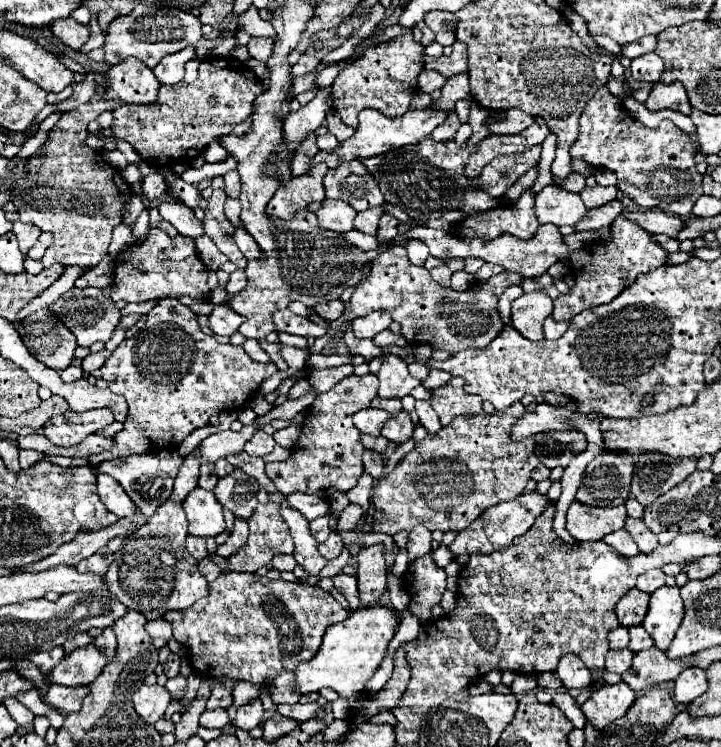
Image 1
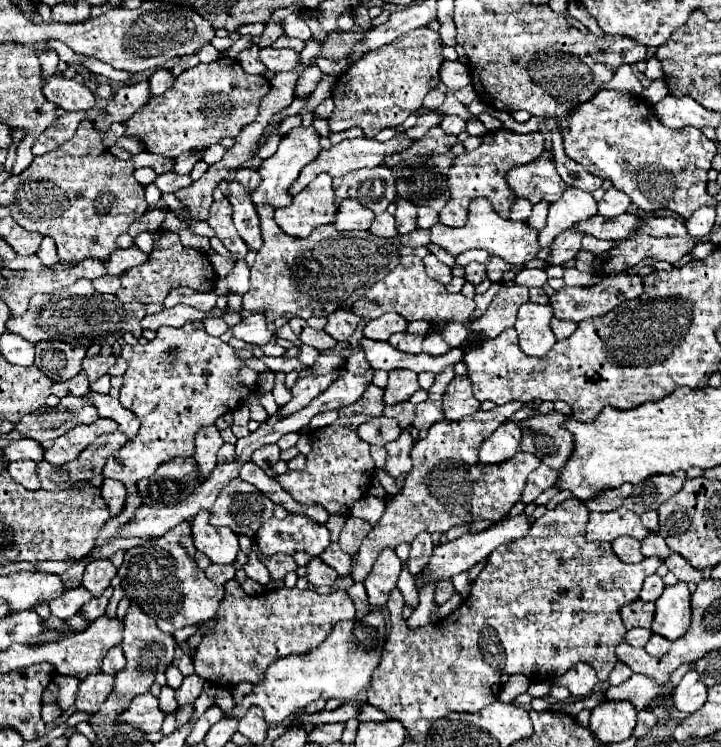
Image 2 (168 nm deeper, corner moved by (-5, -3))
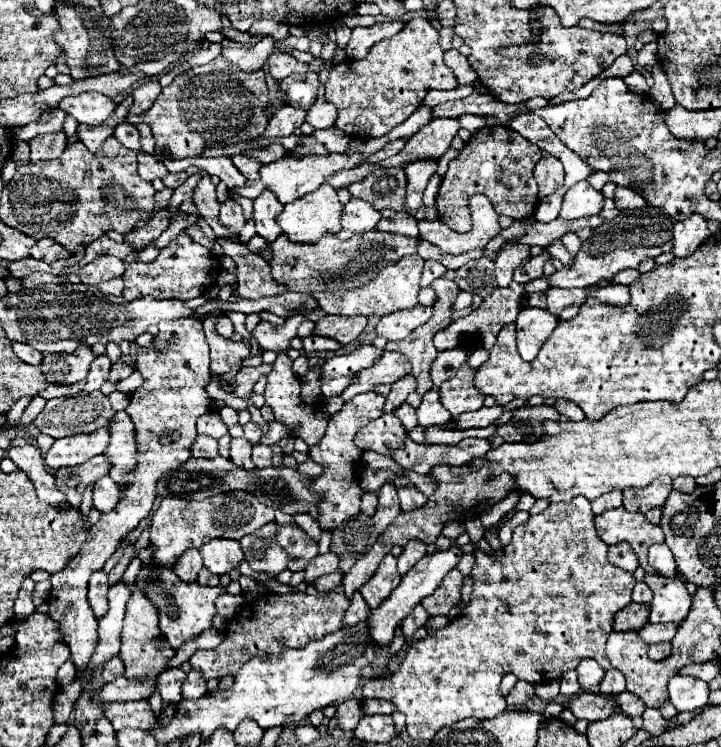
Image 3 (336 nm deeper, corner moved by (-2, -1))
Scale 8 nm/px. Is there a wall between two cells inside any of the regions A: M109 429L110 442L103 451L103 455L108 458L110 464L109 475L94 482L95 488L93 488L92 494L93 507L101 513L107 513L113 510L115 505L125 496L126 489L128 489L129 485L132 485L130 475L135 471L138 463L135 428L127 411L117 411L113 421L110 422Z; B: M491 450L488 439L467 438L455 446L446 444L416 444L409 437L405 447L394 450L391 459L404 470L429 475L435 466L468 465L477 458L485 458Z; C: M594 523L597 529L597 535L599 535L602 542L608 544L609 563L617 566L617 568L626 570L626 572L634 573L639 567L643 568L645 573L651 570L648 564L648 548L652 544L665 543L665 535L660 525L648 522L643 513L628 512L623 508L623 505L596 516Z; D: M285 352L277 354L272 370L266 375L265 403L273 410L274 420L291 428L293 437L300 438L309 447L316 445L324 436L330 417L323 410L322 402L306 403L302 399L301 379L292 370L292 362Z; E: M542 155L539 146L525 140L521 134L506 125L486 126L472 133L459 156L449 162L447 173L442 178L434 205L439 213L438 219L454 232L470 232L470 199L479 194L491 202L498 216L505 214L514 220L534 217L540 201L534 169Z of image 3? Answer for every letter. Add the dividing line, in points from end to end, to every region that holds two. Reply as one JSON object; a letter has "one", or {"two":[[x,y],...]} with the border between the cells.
{"A":{"two":[[109,475],[118,486],[118,498],[120,500]]},"B":"one","C":{"two":[[608,545],[619,541],[626,541],[636,555],[639,566]]},"D":"one","E":"one"}

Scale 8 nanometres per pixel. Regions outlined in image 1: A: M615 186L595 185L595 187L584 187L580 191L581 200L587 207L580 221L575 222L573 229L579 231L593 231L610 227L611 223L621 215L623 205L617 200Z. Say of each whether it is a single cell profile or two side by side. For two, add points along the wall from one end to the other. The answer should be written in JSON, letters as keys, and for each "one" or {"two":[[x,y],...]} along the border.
{"A":{"two":[[616,200],[600,206],[587,208]]}}

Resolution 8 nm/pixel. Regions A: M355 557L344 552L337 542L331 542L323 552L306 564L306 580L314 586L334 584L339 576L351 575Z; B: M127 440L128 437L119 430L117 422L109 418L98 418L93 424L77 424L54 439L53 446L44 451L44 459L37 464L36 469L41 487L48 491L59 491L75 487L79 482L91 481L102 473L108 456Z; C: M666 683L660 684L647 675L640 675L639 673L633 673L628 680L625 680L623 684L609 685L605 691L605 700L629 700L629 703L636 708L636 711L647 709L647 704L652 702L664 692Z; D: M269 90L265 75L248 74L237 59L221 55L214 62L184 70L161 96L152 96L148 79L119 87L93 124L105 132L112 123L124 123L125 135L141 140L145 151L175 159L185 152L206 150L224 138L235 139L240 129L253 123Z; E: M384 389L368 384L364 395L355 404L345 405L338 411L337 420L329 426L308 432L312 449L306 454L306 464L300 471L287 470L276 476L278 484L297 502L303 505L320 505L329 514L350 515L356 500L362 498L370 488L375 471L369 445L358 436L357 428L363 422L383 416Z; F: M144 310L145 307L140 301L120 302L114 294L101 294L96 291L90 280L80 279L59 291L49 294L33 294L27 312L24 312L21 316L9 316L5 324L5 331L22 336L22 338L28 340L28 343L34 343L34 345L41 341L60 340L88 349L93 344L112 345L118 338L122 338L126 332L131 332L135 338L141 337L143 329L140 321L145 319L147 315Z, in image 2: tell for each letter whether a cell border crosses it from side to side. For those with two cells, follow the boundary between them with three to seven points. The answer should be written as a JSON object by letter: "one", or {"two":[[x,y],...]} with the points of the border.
{"A":{"two":[[318,557],[329,566],[339,575]]},"B":{"two":[[118,430],[98,435],[74,459],[67,462],[52,464],[44,459]]},"C":"one","D":{"two":[[152,96],[138,110],[124,123]]},"E":"one","F":"one"}

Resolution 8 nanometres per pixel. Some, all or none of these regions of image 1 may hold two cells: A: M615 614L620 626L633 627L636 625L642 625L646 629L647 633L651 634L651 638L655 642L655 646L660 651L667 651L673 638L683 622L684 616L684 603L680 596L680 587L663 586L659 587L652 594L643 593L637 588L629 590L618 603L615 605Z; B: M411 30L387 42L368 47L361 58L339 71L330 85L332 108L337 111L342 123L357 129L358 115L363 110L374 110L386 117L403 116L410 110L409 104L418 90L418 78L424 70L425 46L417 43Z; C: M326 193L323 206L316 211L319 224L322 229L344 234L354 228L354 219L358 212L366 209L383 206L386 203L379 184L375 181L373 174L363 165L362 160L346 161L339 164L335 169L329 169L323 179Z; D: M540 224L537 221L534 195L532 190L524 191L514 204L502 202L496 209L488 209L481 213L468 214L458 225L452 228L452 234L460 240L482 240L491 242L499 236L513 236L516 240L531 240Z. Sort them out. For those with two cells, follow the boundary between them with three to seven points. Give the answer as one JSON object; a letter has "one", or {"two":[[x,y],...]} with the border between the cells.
{"A":{"two":[[650,594],[646,609],[642,624]]},"B":"one","C":{"two":[[326,198],[344,200],[358,211]]},"D":"one"}

